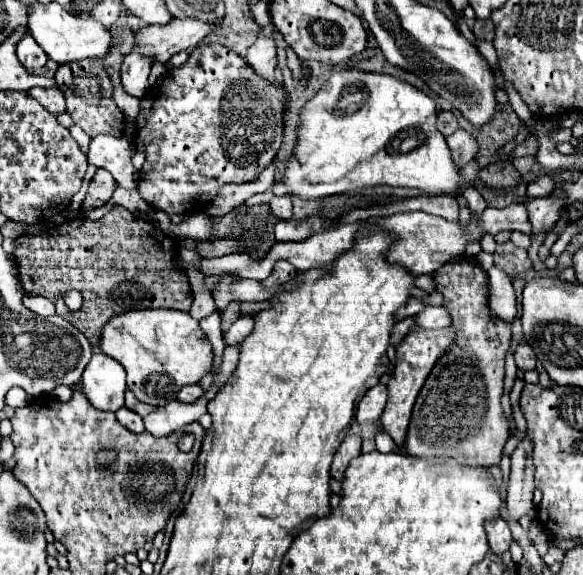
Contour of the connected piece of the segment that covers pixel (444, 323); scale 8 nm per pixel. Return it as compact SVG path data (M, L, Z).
M428 306L424 312L418 314L418 324L422 328L434 330L434 328L452 326L452 320L450 320L450 312L446 306Z

